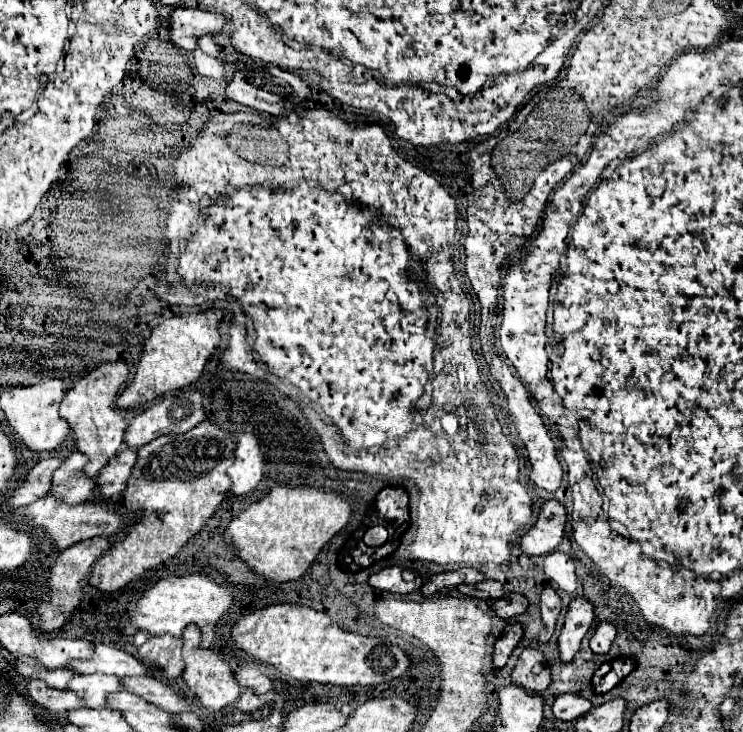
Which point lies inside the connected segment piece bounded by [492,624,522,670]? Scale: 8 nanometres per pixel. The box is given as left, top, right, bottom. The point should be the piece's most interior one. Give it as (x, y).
(507, 641)

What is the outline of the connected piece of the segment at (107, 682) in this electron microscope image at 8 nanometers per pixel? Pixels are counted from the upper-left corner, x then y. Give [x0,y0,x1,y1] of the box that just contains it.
[66,674,122,708]

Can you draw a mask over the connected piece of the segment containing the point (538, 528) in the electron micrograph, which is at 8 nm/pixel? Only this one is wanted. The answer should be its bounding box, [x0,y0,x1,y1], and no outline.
[520,500,566,556]

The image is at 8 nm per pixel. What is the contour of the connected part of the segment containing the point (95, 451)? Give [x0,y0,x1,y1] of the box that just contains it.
[60,362,128,478]

